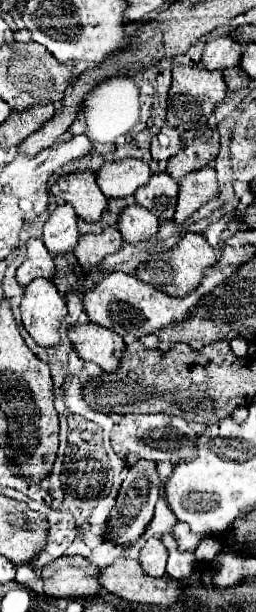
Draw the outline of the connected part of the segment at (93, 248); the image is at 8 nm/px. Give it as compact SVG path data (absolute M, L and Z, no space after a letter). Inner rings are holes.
M105 226L101 234L85 234L79 238L73 254L83 268L97 268L103 258L115 254L123 244L123 238L115 226Z

